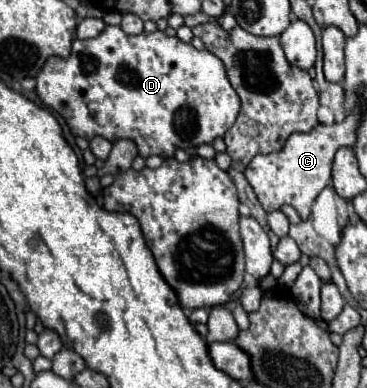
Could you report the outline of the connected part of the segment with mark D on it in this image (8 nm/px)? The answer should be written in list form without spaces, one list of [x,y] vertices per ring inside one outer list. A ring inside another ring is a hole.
[[[105,26],[105,30],[103,30],[99,36],[95,36],[95,38],[89,38],[89,40],[79,40],[79,38],[75,38],[75,40],[73,40],[73,52],[71,52],[69,58],[65,58],[65,60],[63,60],[63,58],[57,58],[57,56],[49,58],[49,60],[45,62],[45,66],[41,68],[41,72],[35,76],[35,80],[37,80],[37,88],[35,88],[35,90],[37,90],[37,96],[41,98],[41,102],[43,102],[45,106],[53,108],[57,114],[61,114],[75,136],[83,136],[83,138],[87,138],[87,140],[91,140],[93,136],[103,136],[103,138],[109,138],[109,142],[115,142],[115,140],[121,140],[121,138],[129,138],[129,140],[133,140],[133,142],[137,144],[139,154],[141,154],[143,158],[153,156],[153,154],[161,156],[161,158],[171,158],[177,148],[189,152],[189,150],[195,150],[195,148],[201,146],[201,144],[211,144],[215,138],[221,138],[221,136],[229,130],[229,126],[233,126],[233,122],[235,122],[235,118],[237,118],[237,112],[239,112],[239,106],[241,106],[239,96],[235,94],[235,90],[231,88],[231,84],[229,84],[229,80],[227,80],[223,62],[221,62],[215,54],[211,54],[209,50],[197,50],[197,48],[193,48],[191,44],[185,44],[185,42],[179,40],[179,38],[169,38],[169,36],[167,36],[165,32],[161,32],[161,30],[143,32],[143,34],[137,34],[137,36],[127,36],[119,26]],[[101,98],[111,98],[113,104],[117,104],[117,112],[115,112],[115,116],[111,118],[111,124],[107,124],[107,126],[99,126],[99,124],[91,118],[89,108],[87,108],[87,104],[89,104],[91,100],[101,100]]]

